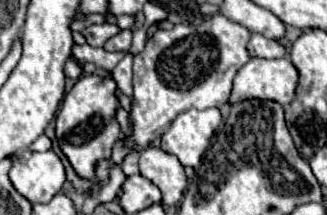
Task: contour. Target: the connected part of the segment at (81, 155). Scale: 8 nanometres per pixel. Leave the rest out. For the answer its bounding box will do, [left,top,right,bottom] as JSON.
[55,74,121,180]

